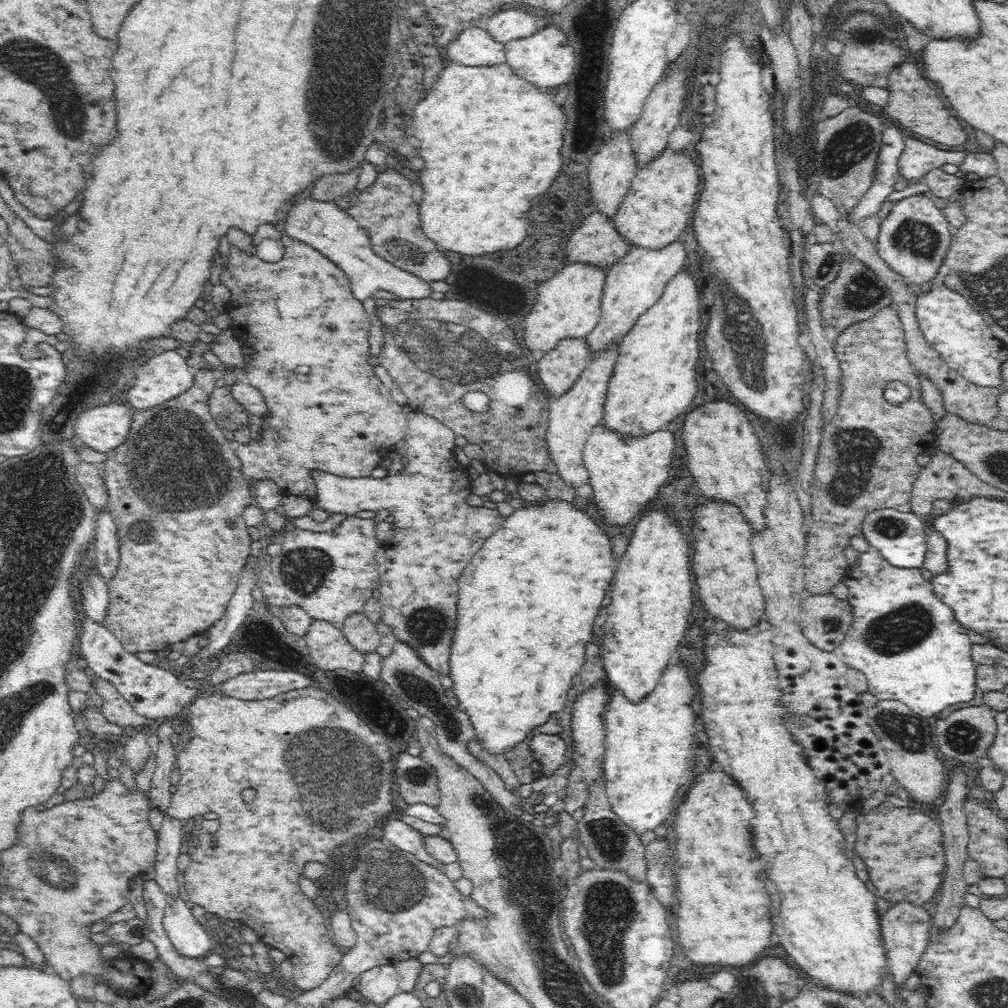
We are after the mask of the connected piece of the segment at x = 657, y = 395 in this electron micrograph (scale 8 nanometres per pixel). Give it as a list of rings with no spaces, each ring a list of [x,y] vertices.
[[[682,266],[665,283],[657,301],[648,307],[636,324],[618,344],[618,356],[612,378],[608,382],[608,398],[604,403],[602,423],[621,434],[644,435],[644,430],[656,430],[658,426],[676,418],[696,396],[696,362],[700,352],[700,290],[690,274],[688,266]]]

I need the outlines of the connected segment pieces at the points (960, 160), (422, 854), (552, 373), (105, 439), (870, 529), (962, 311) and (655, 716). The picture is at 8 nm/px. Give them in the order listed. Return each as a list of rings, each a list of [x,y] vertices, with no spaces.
[[[908,138],[904,140],[904,150],[896,162],[900,179],[906,182],[920,181],[934,168],[941,168],[945,164],[954,164],[964,167],[966,152],[939,150],[934,146]]]
[[[397,816],[388,820],[382,829],[379,826],[373,826],[372,830],[368,831],[368,835],[374,839],[380,838],[387,844],[409,852],[420,862],[444,872],[445,864],[427,851],[424,844],[426,836],[402,822]]]
[[[570,337],[558,340],[556,346],[538,355],[538,376],[546,384],[544,391],[547,395],[559,395],[579,377],[580,371],[588,364],[590,356],[590,346],[586,338]]]
[[[108,404],[86,410],[76,420],[75,436],[86,446],[102,453],[109,453],[127,438],[135,410],[124,404]]]
[[[893,508],[873,510],[863,520],[862,535],[872,549],[879,553],[892,565],[901,569],[918,569],[923,566],[927,551],[927,521],[912,511],[899,511]]]
[[[936,284],[918,298],[916,320],[941,360],[964,380],[982,387],[1001,387],[1001,366],[1007,360],[1007,345],[993,335],[980,313],[961,294]]]
[[[670,660],[661,670],[660,678],[652,691],[642,695],[640,699],[632,701],[624,695],[622,690],[616,687],[608,687],[605,710],[601,714],[603,722],[603,753],[602,773],[603,789],[612,810],[628,826],[631,826],[640,836],[651,836],[654,828],[657,828],[668,818],[668,812],[672,812],[672,798],[676,794],[676,788],[682,784],[688,748],[694,738],[694,710],[692,700],[696,696],[694,684],[690,684],[690,666],[684,660]]]

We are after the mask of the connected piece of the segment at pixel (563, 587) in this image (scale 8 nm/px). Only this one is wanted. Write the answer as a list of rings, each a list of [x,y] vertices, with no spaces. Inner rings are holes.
[[[548,498],[540,504],[530,504],[530,506],[520,506],[516,508],[510,516],[506,516],[501,523],[504,530],[508,532],[492,532],[488,536],[480,550],[470,558],[468,566],[460,574],[460,590],[458,590],[458,626],[456,626],[455,636],[451,647],[450,674],[454,681],[452,690],[459,701],[459,706],[469,716],[472,728],[475,730],[473,740],[491,756],[504,756],[508,748],[512,748],[523,736],[528,734],[528,739],[536,732],[536,726],[540,726],[545,720],[549,720],[554,713],[564,710],[566,694],[569,689],[570,678],[580,670],[580,664],[584,662],[584,648],[590,642],[592,636],[592,622],[602,606],[602,598],[606,596],[606,588],[610,586],[612,574],[616,570],[616,554],[612,550],[612,542],[608,534],[590,518],[588,512],[578,508],[576,504],[558,500],[558,498]]]

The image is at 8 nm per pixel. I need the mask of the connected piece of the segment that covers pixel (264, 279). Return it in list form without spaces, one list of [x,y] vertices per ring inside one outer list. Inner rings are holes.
[[[286,236],[283,247],[283,255],[277,261],[268,262],[258,255],[230,246],[227,266],[223,270],[222,284],[232,293],[231,301],[226,306],[226,324],[241,344],[254,349],[254,353],[247,356],[244,374],[252,386],[260,389],[268,407],[268,414],[262,418],[264,430],[262,426],[259,429],[259,432],[264,432],[260,442],[251,439],[248,443],[239,443],[233,440],[230,445],[236,447],[236,456],[241,460],[241,472],[246,478],[270,478],[278,483],[284,495],[304,494],[312,498],[315,489],[310,474],[312,470],[341,477],[370,476],[384,452],[387,455],[396,440],[404,438],[408,422],[396,402],[386,404],[382,396],[386,392],[380,382],[364,380],[371,323],[362,303],[351,295],[346,274],[329,258],[295,238]],[[378,394],[380,404],[364,404],[366,400],[378,398]],[[370,440],[384,444],[378,446],[376,442],[376,446],[370,448]]]

